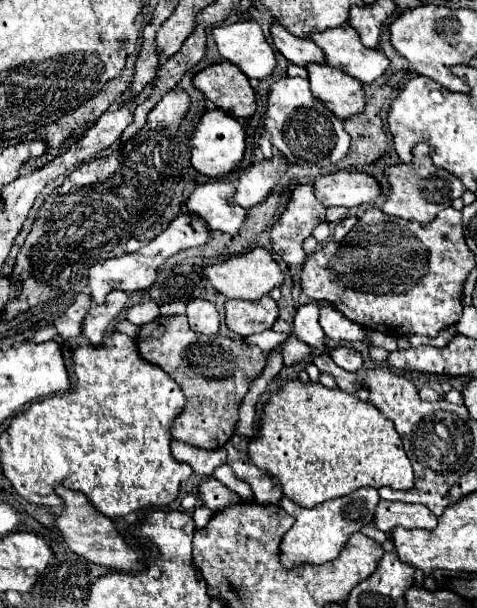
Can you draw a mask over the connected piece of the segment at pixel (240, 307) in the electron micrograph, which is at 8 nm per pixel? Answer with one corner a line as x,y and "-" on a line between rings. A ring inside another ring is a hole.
263,295
259,301
225,301
225,323
243,337
271,329
277,315
277,303
269,295

